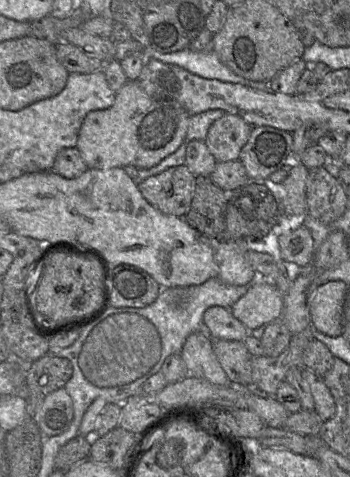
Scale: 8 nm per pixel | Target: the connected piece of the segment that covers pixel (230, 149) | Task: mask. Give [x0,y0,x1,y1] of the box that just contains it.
[204,113,252,162]

